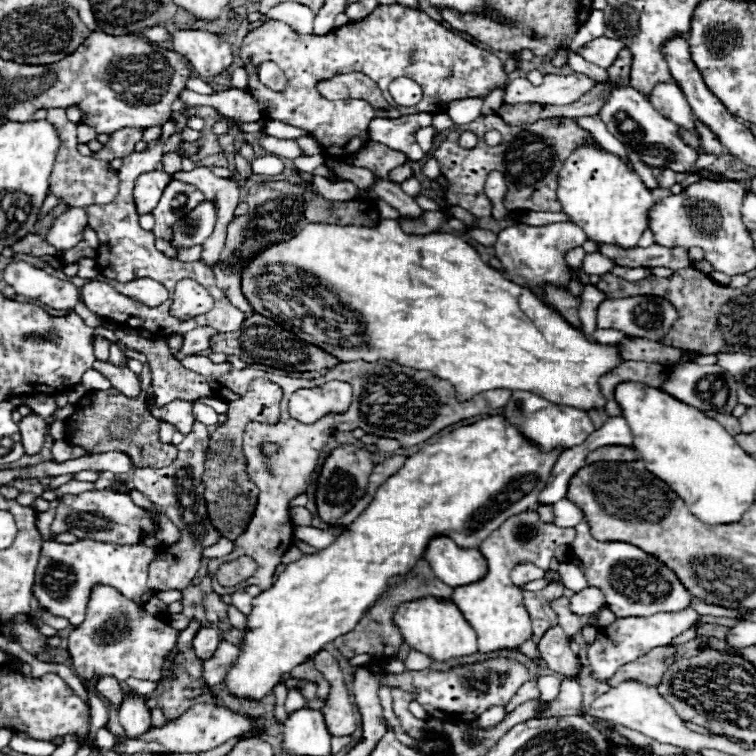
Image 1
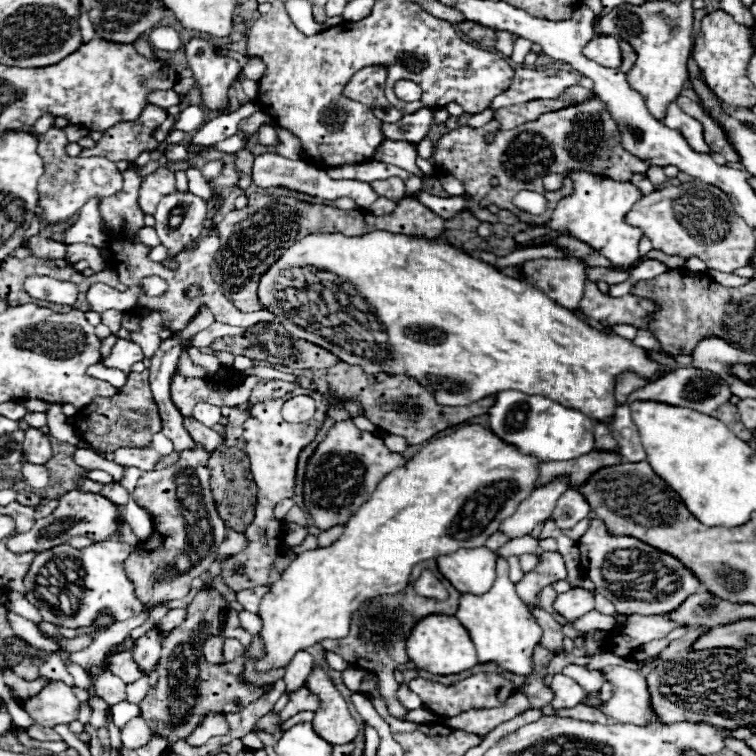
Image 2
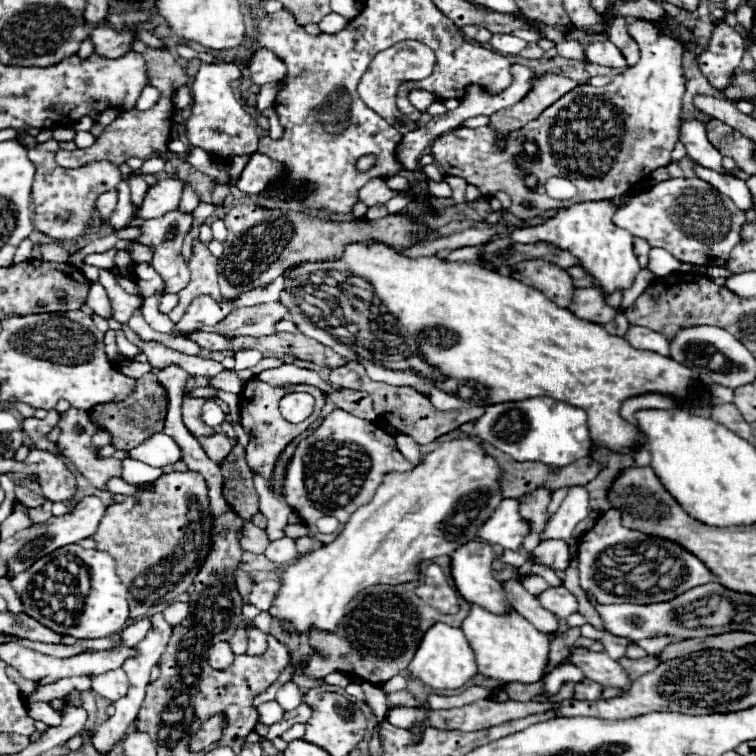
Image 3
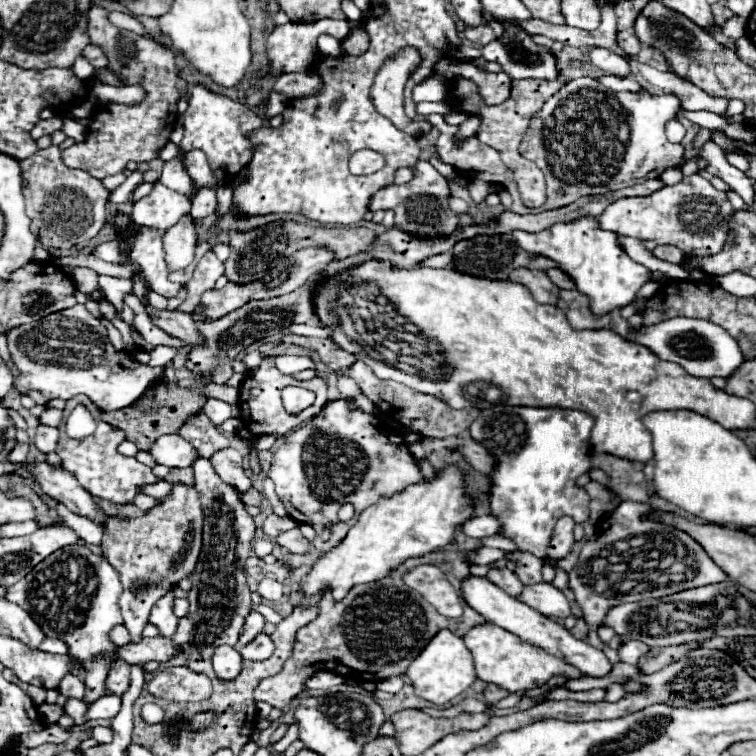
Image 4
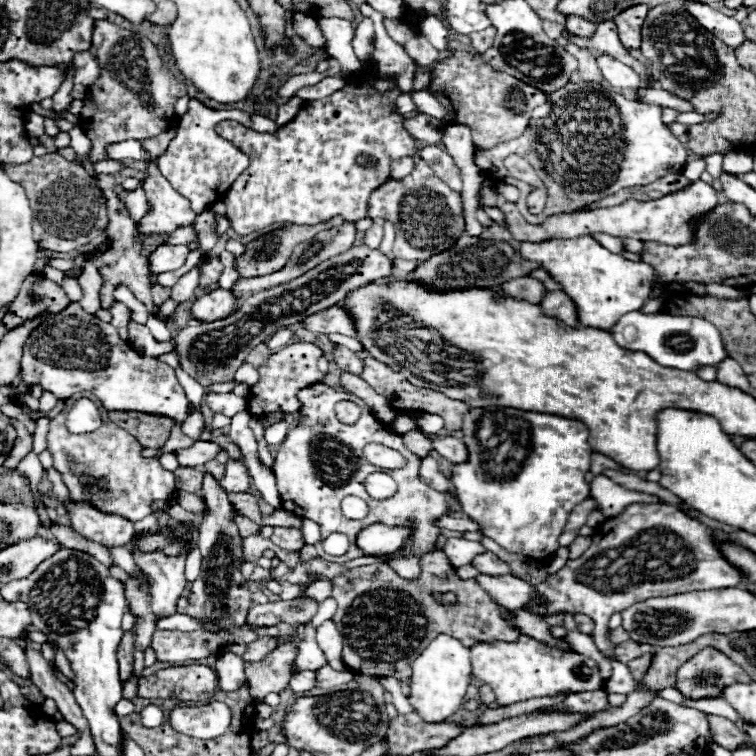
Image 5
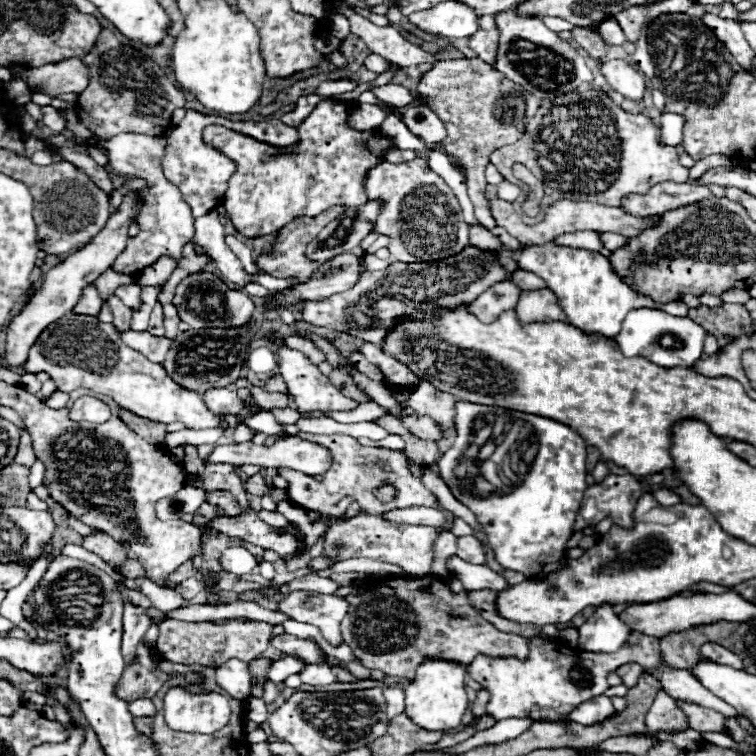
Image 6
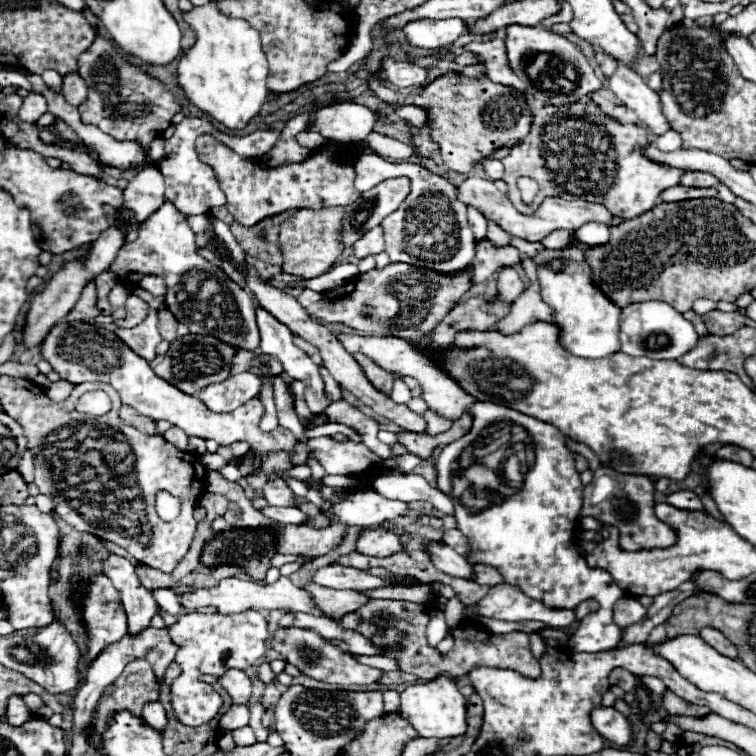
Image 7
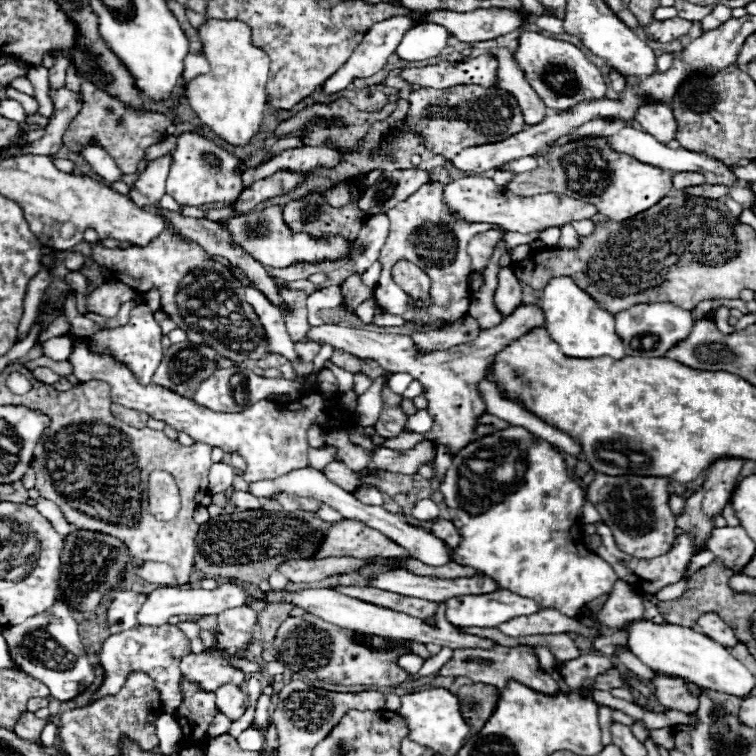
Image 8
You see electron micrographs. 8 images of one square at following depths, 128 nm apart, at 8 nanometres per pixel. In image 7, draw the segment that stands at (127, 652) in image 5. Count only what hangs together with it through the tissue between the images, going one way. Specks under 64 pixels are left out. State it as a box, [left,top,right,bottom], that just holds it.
[102,554,156,634]

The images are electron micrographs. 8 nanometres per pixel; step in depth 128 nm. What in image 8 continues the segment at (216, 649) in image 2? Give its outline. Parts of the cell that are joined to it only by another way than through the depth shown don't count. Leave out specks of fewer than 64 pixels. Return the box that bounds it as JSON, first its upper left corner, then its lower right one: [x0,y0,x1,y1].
[216,684,246,722]

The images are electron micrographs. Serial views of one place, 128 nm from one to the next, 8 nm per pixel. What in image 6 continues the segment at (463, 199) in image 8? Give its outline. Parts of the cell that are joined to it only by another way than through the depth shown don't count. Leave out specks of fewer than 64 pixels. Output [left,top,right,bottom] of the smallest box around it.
[490,198,654,246]

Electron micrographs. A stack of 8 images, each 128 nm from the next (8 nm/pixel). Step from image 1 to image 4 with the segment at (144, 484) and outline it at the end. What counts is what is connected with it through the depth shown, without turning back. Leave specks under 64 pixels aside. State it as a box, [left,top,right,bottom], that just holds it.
[100,484,202,642]

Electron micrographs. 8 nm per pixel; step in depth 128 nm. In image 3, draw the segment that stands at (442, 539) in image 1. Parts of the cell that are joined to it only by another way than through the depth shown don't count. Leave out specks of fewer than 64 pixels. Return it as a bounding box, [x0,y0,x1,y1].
[450,488,592,612]

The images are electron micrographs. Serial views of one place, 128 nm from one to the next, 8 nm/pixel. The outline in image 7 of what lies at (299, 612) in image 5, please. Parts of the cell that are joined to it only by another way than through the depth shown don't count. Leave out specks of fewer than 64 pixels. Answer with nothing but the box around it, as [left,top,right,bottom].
[304,584,368,622]

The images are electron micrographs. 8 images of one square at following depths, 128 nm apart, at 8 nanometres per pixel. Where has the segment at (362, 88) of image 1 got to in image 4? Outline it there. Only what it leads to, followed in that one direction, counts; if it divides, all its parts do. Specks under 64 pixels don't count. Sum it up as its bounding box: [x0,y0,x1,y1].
[370,48,432,138]

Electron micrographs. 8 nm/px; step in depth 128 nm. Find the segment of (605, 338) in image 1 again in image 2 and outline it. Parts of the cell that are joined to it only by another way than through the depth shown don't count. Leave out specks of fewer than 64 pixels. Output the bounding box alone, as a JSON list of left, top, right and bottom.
[632,330,664,352]

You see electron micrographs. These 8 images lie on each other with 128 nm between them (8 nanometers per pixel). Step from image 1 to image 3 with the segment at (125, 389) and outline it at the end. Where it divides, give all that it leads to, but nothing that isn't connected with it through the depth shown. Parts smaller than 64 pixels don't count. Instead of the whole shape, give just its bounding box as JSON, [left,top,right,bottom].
[116,330,142,362]

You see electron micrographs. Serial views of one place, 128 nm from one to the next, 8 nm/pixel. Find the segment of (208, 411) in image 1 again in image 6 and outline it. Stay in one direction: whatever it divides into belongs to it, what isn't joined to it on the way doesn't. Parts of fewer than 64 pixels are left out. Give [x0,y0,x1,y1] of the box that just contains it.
[202,388,244,414]

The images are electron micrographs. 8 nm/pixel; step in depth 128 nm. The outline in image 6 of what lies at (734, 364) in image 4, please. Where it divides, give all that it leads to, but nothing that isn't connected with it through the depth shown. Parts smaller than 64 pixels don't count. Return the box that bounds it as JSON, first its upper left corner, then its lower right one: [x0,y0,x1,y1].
[614,308,706,368]

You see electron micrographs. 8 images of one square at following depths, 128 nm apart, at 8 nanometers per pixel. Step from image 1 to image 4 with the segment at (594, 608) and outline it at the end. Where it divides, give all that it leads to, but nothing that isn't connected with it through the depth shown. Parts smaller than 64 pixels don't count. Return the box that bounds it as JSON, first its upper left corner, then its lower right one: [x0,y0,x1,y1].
[520,582,572,618]

